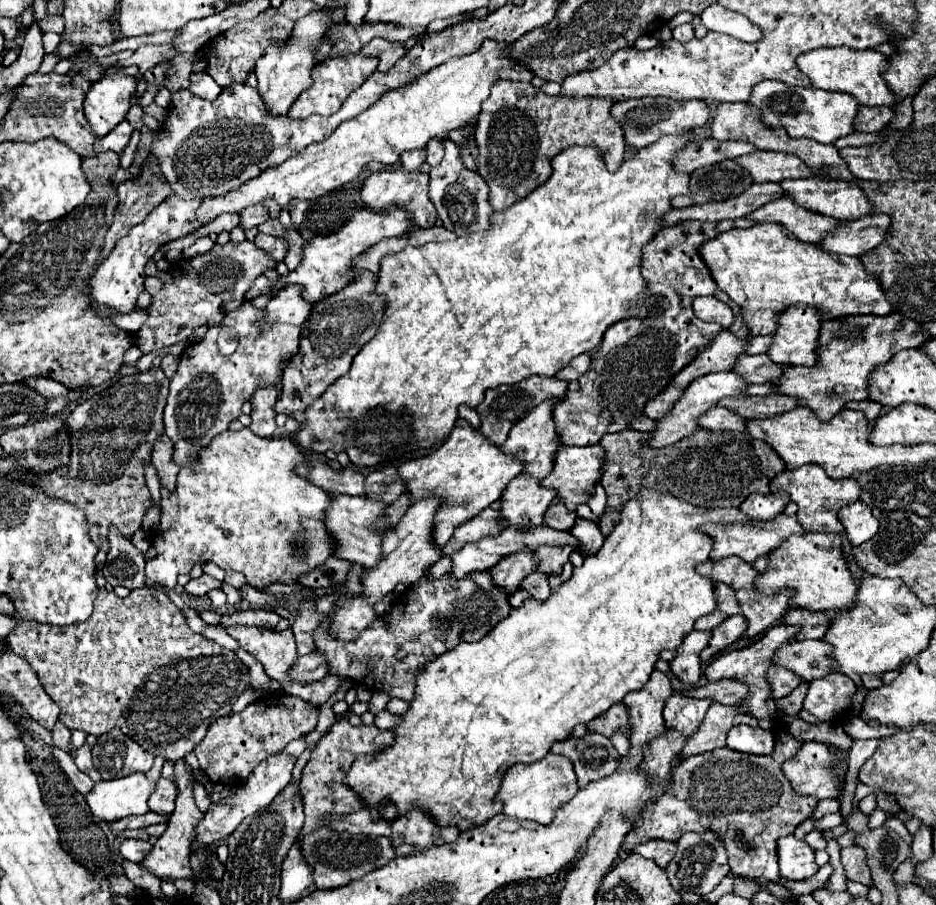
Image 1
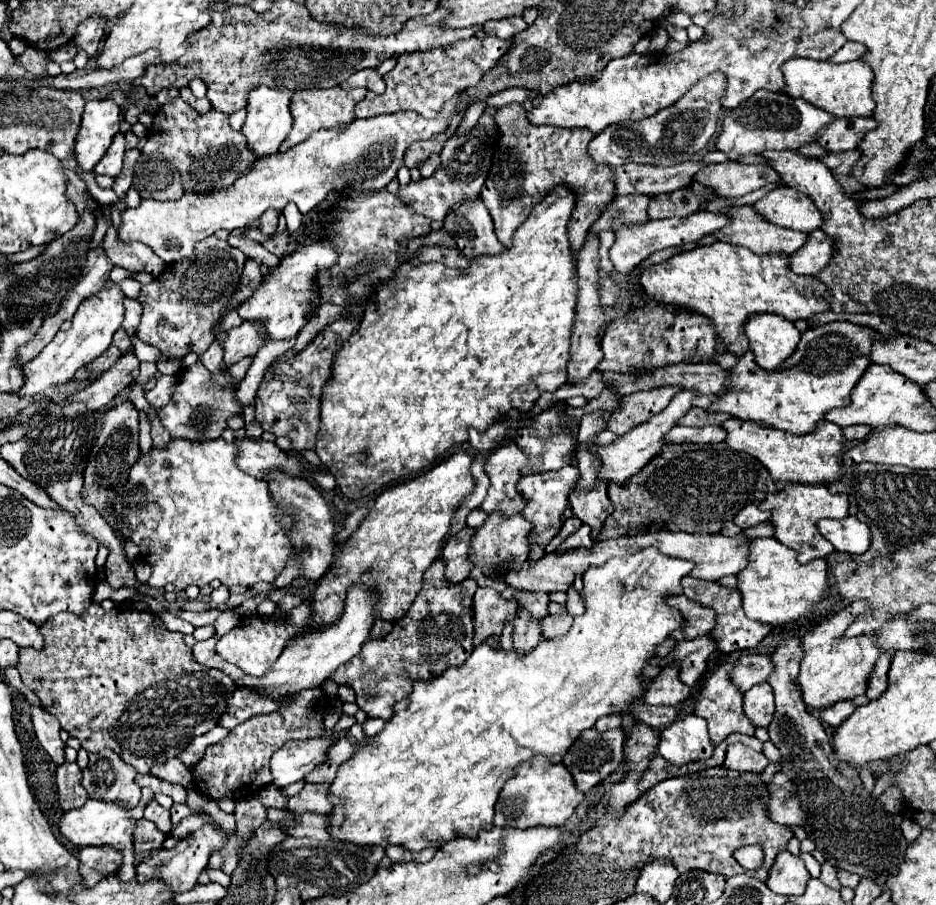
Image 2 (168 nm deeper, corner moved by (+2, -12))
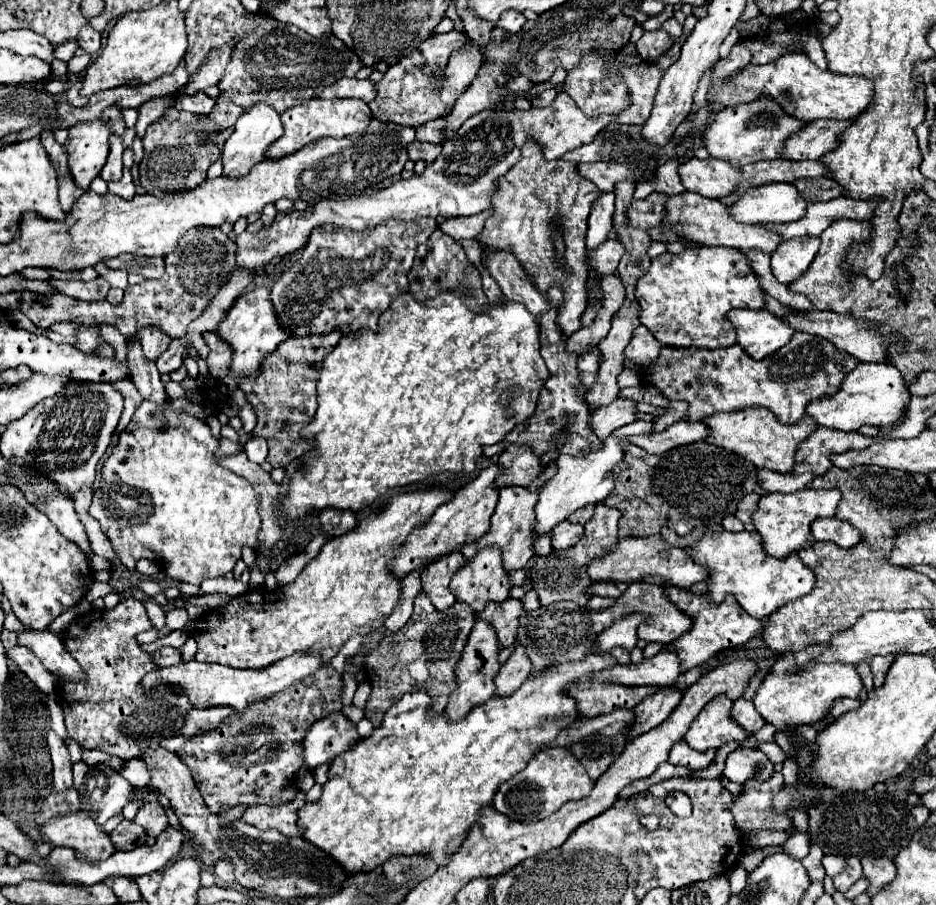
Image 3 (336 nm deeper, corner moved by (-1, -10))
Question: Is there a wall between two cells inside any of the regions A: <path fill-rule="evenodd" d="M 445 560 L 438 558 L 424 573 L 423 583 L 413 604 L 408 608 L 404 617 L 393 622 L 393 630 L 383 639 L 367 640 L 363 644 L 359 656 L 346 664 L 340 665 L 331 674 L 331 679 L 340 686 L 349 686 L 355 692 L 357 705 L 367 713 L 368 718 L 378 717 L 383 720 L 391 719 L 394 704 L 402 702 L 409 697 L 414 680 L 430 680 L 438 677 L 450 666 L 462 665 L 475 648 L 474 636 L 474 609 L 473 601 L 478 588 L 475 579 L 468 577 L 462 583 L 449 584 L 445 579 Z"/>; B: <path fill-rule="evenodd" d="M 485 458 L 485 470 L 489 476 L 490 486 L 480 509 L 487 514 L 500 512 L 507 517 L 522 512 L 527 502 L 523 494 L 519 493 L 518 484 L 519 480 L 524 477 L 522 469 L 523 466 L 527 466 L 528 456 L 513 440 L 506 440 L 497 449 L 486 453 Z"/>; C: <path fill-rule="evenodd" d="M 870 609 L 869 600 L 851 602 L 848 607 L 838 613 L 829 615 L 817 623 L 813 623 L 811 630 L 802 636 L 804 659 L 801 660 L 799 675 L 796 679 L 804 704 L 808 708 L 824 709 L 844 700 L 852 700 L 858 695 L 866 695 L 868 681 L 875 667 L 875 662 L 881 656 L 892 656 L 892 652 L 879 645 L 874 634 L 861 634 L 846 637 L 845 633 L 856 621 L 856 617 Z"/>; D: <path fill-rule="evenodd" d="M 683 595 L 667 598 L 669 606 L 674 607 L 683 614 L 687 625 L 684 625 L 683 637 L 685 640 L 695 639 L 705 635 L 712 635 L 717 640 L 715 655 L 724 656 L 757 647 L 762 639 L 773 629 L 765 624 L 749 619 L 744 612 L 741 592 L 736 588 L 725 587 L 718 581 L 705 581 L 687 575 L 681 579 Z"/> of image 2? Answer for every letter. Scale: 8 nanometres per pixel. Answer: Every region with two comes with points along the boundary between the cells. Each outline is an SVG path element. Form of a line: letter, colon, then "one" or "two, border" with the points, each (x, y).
A: one
B: one
C: one
D: two, border (684, 595), (699, 603), (708, 605), (715, 612), (715, 625), (710, 633)

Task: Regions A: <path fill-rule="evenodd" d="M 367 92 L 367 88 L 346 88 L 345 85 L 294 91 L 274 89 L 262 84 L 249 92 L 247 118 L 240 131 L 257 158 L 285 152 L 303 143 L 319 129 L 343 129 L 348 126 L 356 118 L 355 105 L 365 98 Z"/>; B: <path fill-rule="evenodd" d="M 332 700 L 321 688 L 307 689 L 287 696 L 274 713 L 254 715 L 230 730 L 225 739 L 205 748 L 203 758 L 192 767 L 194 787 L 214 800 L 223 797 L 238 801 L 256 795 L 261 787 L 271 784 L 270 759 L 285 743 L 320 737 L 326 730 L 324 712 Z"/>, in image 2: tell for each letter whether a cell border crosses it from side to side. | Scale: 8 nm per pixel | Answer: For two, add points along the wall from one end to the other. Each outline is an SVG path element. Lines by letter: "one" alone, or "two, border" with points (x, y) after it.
A: two, border (294, 91), (289, 110), (292, 116), (292, 125), (281, 141), (279, 151)
B: one

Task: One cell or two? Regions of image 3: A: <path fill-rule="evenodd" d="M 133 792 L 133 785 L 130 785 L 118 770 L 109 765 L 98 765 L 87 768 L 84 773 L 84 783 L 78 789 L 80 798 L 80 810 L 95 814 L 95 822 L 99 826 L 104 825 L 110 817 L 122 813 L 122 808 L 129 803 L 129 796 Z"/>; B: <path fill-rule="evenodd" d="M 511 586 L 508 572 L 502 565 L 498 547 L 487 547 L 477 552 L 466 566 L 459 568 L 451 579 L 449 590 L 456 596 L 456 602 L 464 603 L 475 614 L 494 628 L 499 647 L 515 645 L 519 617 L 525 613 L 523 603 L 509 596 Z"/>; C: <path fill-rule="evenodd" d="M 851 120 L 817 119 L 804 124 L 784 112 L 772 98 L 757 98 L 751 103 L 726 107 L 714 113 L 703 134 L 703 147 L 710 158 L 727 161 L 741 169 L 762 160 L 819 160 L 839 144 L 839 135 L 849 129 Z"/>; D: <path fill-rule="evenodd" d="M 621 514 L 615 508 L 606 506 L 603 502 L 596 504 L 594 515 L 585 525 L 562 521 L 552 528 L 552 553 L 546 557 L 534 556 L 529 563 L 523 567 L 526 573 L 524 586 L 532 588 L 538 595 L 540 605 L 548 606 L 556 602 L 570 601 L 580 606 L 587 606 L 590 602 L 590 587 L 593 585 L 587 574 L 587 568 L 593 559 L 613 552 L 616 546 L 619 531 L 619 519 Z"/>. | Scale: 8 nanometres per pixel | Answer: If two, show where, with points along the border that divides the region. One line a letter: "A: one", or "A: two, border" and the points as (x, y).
A: one
B: two, border (509, 597), (499, 602), (489, 602), (480, 615)
C: two, border (805, 126), (793, 133), (784, 142), (781, 148), (781, 157)
D: two, border (585, 525), (583, 534), (574, 544), (566, 549), (554, 550)

